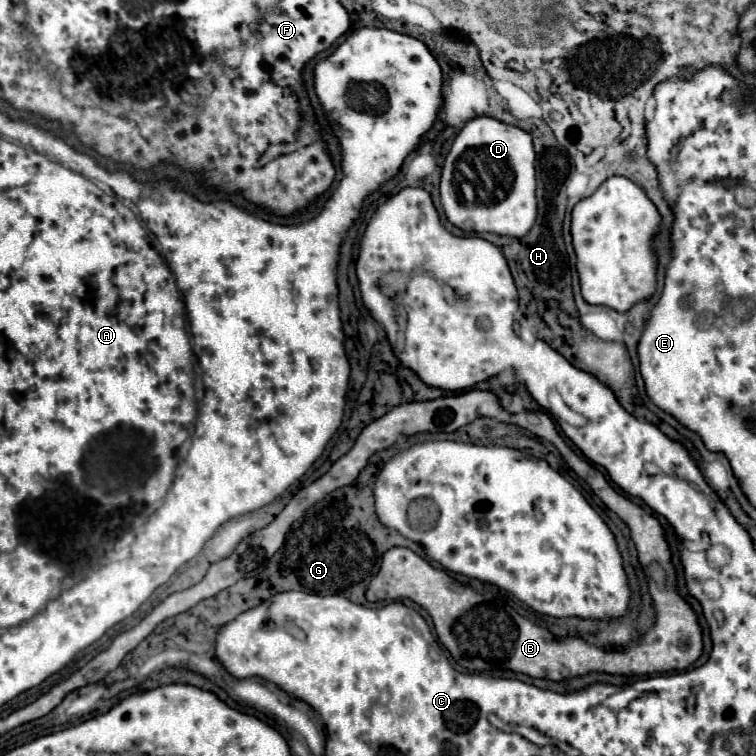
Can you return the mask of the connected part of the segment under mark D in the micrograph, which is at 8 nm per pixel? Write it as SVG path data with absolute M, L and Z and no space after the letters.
M479 116L469 120L457 134L441 174L441 206L447 220L465 232L491 232L499 236L523 238L537 216L535 200L535 150L531 136L521 128L509 126L495 118Z

